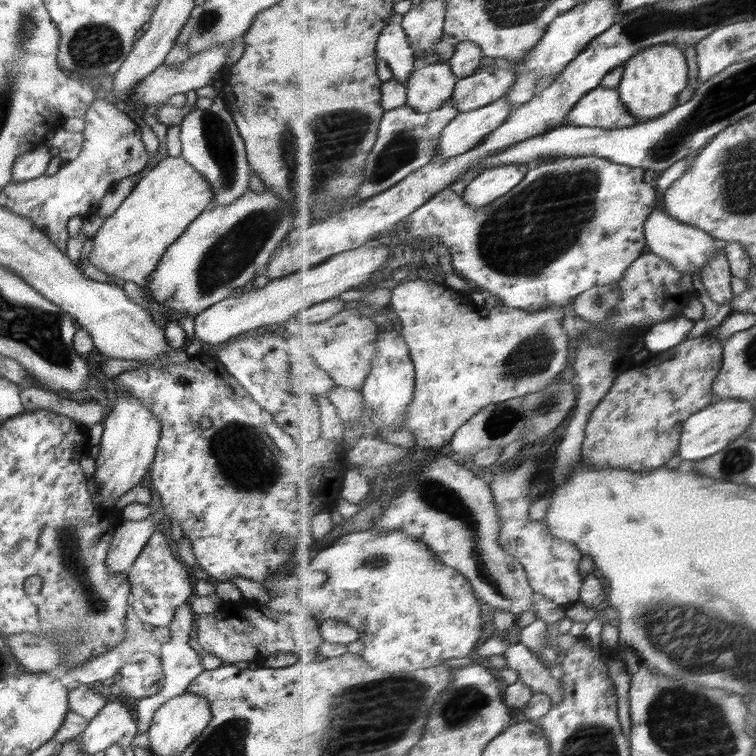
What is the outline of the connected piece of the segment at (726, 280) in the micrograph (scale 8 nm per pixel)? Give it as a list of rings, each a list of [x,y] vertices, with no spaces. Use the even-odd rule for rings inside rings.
[[[723,252],[712,258],[712,262],[708,266],[704,266],[702,272],[703,284],[712,296],[712,300],[716,300],[719,304],[732,303],[735,297],[732,290],[733,270],[731,262]]]

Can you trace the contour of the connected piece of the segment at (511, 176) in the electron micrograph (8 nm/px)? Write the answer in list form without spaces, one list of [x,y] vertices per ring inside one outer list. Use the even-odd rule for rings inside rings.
[[[514,163],[486,169],[481,175],[467,180],[468,186],[463,198],[476,211],[486,209],[519,187],[530,171],[528,163]]]

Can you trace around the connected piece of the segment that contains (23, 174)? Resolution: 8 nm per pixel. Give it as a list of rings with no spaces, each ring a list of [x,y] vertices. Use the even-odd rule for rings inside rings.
[[[46,144],[35,145],[32,150],[17,156],[12,165],[12,180],[21,182],[43,176],[50,159],[52,159],[52,155]]]

